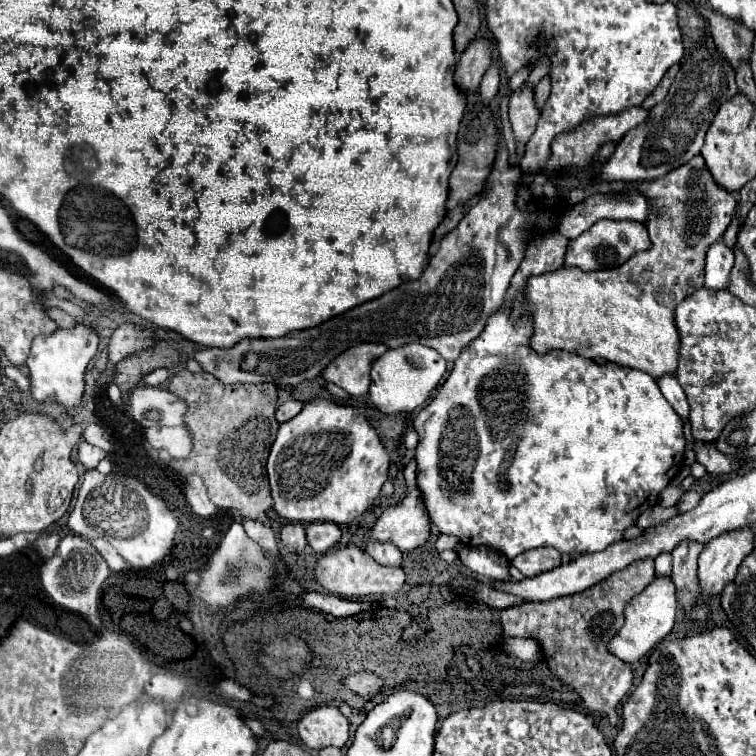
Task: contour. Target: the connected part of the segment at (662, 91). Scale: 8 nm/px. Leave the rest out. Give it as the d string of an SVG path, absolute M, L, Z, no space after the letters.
M674 64L674 66L670 66L670 70L666 72L666 78L662 78L662 82L654 88L654 92L646 98L646 102L642 102L642 108L652 108L652 106L656 106L658 102L662 102L664 98L666 98L666 94L668 94L668 88L670 88L670 84L672 84L672 80L674 80L674 76L676 76L676 72L678 72L678 68L680 68L680 64Z

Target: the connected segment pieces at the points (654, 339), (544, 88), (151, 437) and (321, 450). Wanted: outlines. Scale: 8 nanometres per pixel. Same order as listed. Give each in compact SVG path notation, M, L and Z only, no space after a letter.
M694 156L684 166L656 180L628 183L613 181L591 185L582 175L562 173L556 177L556 181L561 195L570 206L582 203L591 194L619 192L627 187L646 194L646 198L652 198L650 214L654 214L654 218L650 218L650 222L644 222L652 248L634 254L628 262L610 270L584 272L580 268L560 268L556 272L532 276L526 288L528 304L534 316L534 336L530 340L530 346L538 354L546 354L550 350L566 350L584 358L606 358L608 362L626 368L644 370L654 380L666 374L674 376L678 368L678 330L674 326L674 306L688 298L692 290L704 286L702 266L706 266L706 250L724 234L724 230L732 222L732 216L736 212L734 194L726 194L722 186L714 184L714 178L708 172L708 166L702 156Z
M544 76L538 84L536 84L536 100L538 100L538 106L542 108L546 98L550 96L550 76Z
M164 426L164 428L146 428L146 440L150 446L160 452L166 450L172 458L184 458L190 454L190 432L184 426Z
M316 398L302 408L302 414L294 416L290 422L280 424L278 436L270 448L268 458L268 478L272 486L274 512L290 522L310 524L316 520L330 520L334 524L346 524L362 516L372 500L380 494L382 484L388 480L390 458L368 424L366 416L352 406L342 406L330 400Z

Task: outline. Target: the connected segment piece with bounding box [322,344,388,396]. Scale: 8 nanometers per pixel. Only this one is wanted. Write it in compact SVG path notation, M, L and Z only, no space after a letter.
M358 344L350 350L344 350L326 370L322 370L322 378L344 388L350 396L368 394L370 386L370 366L382 356L388 348L384 344Z

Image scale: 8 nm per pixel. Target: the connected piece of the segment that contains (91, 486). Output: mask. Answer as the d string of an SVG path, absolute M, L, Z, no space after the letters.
M88 470L80 486L74 510L68 516L68 522L62 528L50 532L70 530L86 540L104 538L122 554L122 558L134 570L144 570L144 568L148 570L170 552L176 528L178 522L172 516L172 512L166 510L164 500L156 498L136 478L114 476L114 474L104 476L98 470Z

